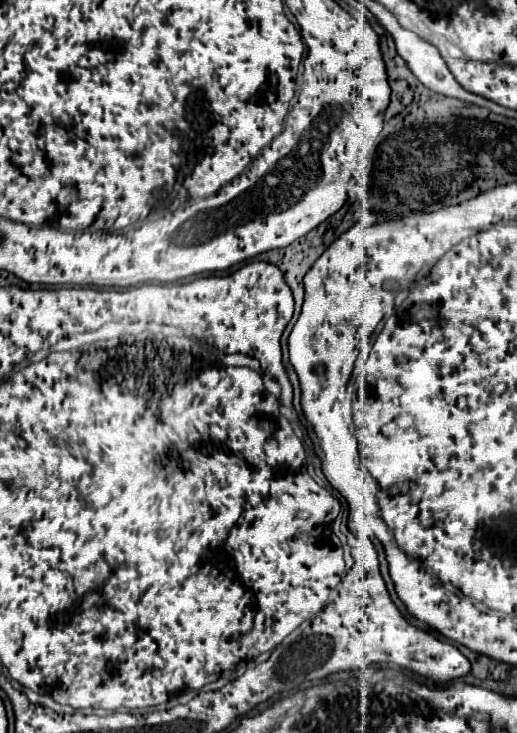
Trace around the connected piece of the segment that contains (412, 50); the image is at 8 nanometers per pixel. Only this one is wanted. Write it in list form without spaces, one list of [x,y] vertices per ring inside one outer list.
[[[365,6],[365,8],[367,8],[367,10],[369,10],[377,20],[379,20],[379,24],[381,24],[381,26],[383,26],[391,36],[393,36],[395,46],[397,46],[397,52],[401,54],[401,58],[407,62],[409,70],[417,76],[417,80],[419,80],[423,86],[427,86],[429,90],[433,90],[433,92],[437,92],[437,94],[451,96],[451,98],[457,98],[457,100],[463,100],[463,102],[469,102],[469,104],[477,104],[477,106],[485,106],[485,108],[491,108],[491,110],[493,110],[495,104],[491,104],[491,102],[487,102],[485,98],[479,98],[479,96],[475,96],[475,94],[463,90],[463,88],[459,86],[459,82],[455,82],[453,74],[449,72],[447,64],[443,62],[441,54],[437,52],[437,48],[435,48],[433,44],[429,44],[429,42],[421,40],[417,34],[413,34],[413,32],[401,28],[399,22],[397,22],[397,18],[395,18],[395,16],[393,16],[385,6]]]

